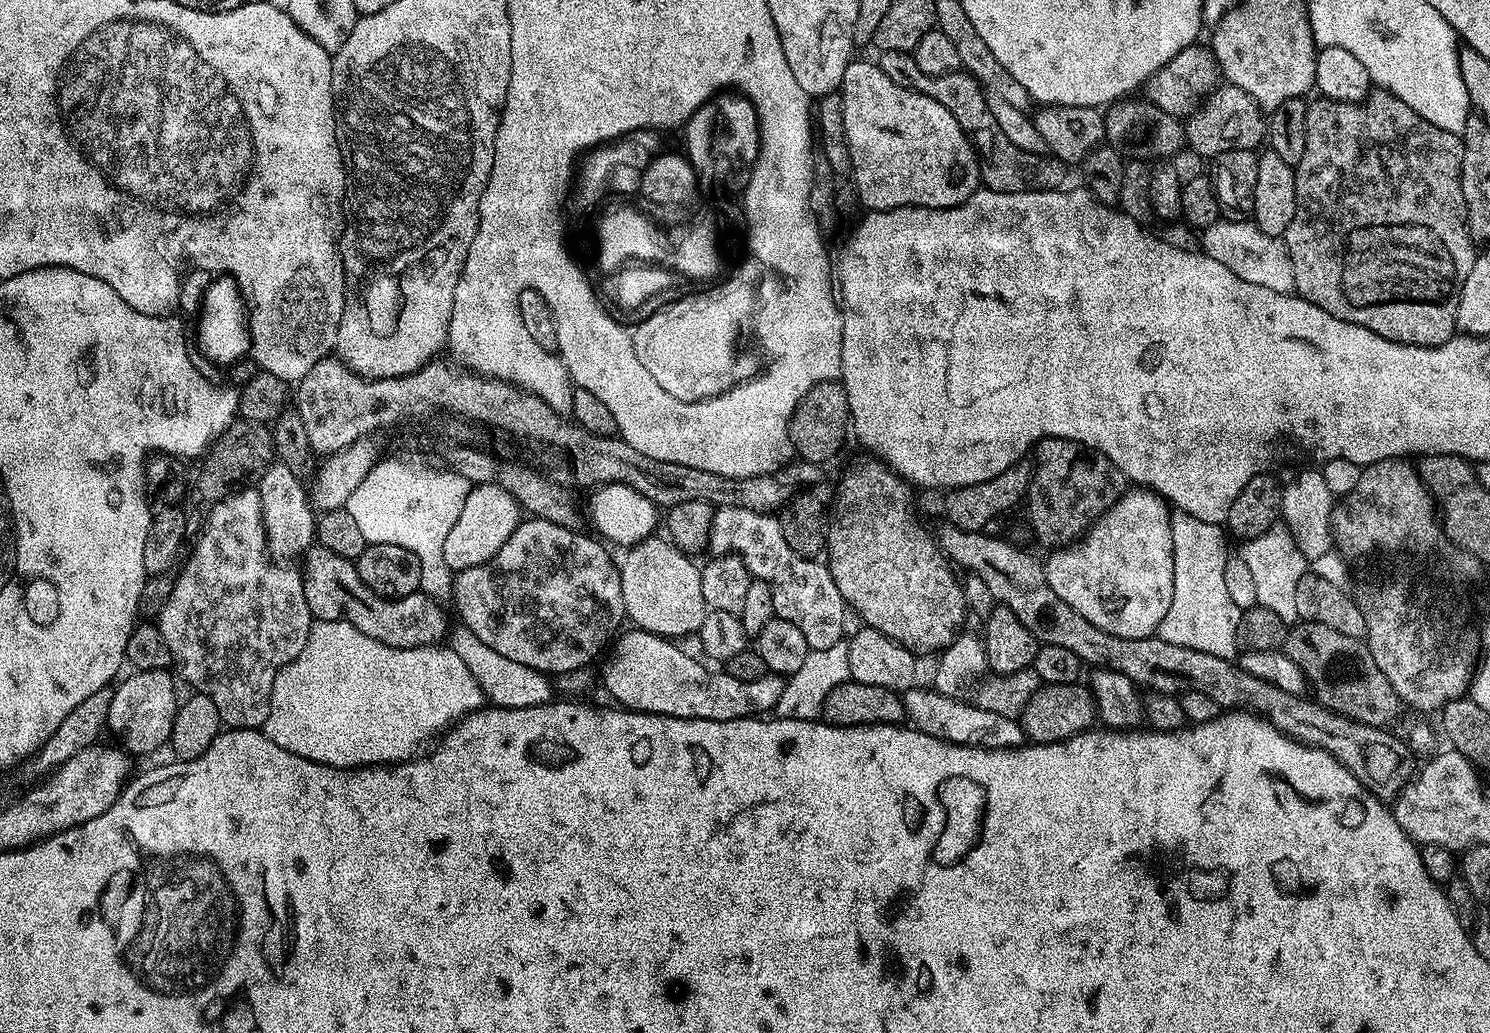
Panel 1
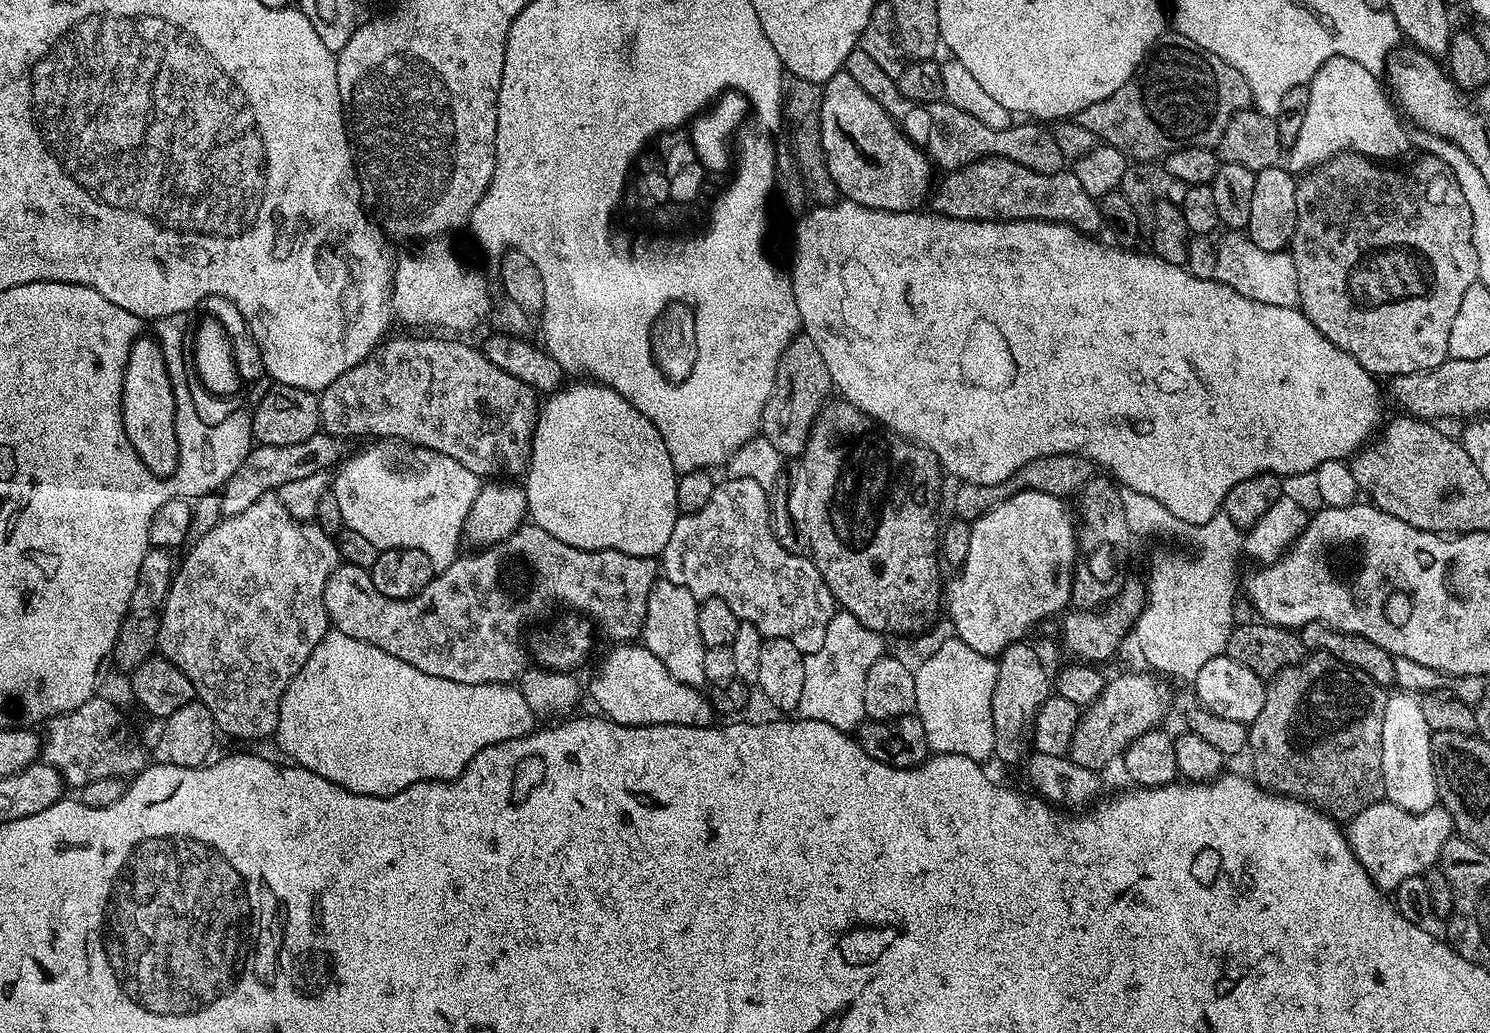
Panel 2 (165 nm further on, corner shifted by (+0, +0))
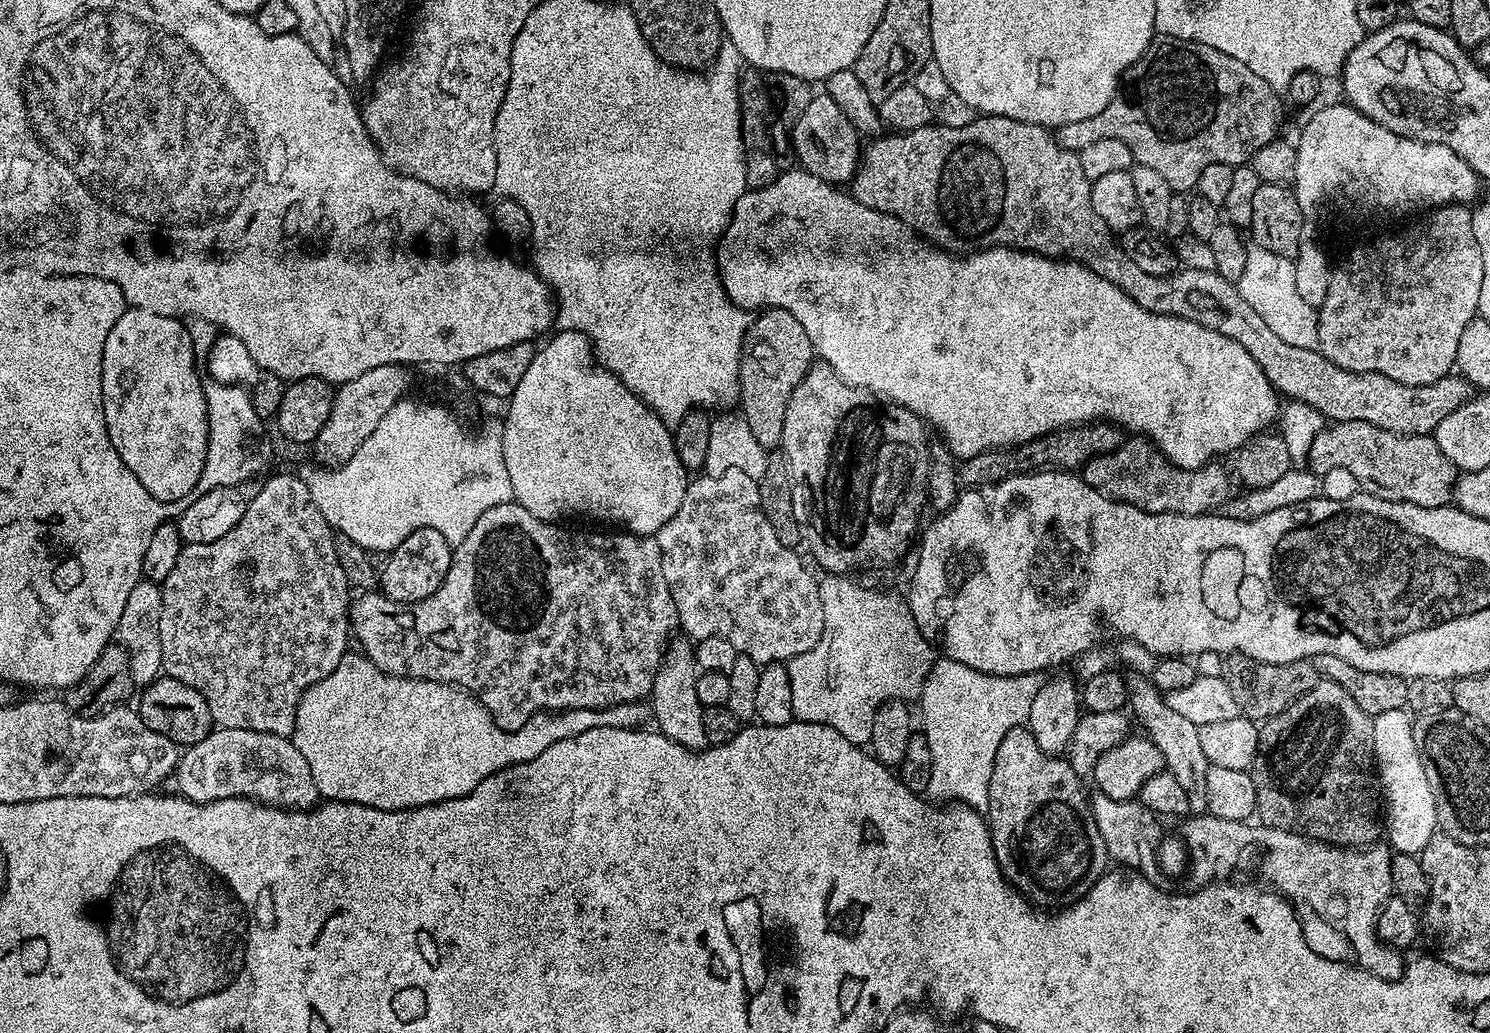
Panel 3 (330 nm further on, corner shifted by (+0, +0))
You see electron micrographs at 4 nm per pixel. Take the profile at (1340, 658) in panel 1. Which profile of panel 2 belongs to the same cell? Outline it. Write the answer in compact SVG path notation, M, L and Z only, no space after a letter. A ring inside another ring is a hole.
M1314 652L1305 655L1299 664L1292 664L1271 677L1264 694L1264 705L1260 713L1252 719L1248 729L1248 748L1253 752L1252 768L1254 779L1261 788L1271 790L1282 796L1295 796L1301 800L1309 801L1319 806L1329 816L1340 822L1347 822L1361 812L1369 808L1371 804L1377 803L1384 796L1384 775L1382 774L1382 714L1386 710L1389 693L1385 685L1374 682L1370 674L1362 670L1352 668L1349 664L1342 663L1328 652Z

